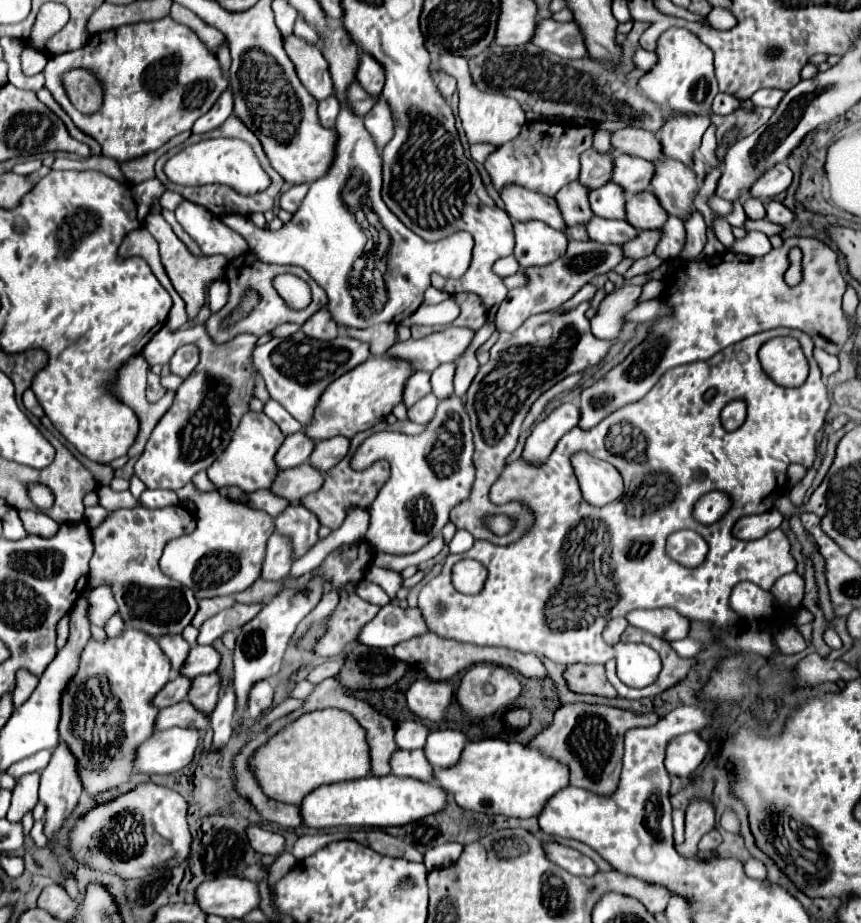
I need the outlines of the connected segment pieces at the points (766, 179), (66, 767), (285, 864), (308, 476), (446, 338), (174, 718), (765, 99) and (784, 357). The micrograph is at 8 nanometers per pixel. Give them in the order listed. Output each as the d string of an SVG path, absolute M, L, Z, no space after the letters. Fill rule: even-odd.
M780 162L772 168L768 168L758 180L756 184L752 184L750 188L750 196L760 198L760 200L770 200L776 194L784 192L792 182L792 170L788 168L786 162Z
M60 742L54 752L52 752L52 758L48 762L48 766L42 770L40 774L40 800L46 804L46 836L52 838L52 834L62 826L62 822L72 814L76 802L78 802L78 796L82 792L82 780L76 772L76 758L74 754L70 752L70 748Z
M280 854L280 858L270 866L270 876L268 876L268 884L272 886L280 876L284 876L292 864L296 864L296 858L292 854Z
M308 462L290 470L282 470L276 474L276 480L272 482L272 492L280 498L286 498L290 504L300 502L310 492L316 492L322 486L322 474L312 468Z
M450 326L420 340L410 338L406 342L396 342L388 356L408 360L408 364L412 364L412 368L416 370L432 372L440 364L454 362L460 354L464 354L472 336L474 332L468 328Z
M180 702L180 704L174 704L174 706L168 706L164 710L158 712L156 716L156 724L154 728L156 730L168 730L168 728L196 728L198 732L206 732L206 726L208 726L208 718L198 712L190 702Z
M758 90L754 96L752 96L752 102L756 106L768 106L768 108L776 108L780 104L784 96L784 90Z
M772 338L772 340L768 340L758 350L758 358L760 358L760 364L762 364L764 372L770 370L770 366L776 366L776 364L770 364L770 362L778 362L780 360L780 374L772 372L772 380L780 380L780 386L798 386L798 384L804 384L804 380L808 376L808 360L802 354L802 348L800 348L796 338Z

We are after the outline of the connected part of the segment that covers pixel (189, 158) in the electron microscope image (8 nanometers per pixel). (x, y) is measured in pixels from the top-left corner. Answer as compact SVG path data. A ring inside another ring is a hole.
M216 138L216 140L202 140L198 144L192 144L172 156L164 166L166 176L182 186L200 186L200 184L226 184L238 190L240 194L256 194L268 188L270 178L258 164L256 154L252 148L236 138Z

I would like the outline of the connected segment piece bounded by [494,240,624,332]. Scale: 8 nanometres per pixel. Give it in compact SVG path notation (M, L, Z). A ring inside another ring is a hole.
M568 240L568 252L554 260L552 264L540 266L540 268L520 268L520 272L526 276L526 286L514 288L508 292L504 302L500 304L494 324L498 332L514 332L524 324L524 320L532 314L538 312L554 312L558 310L566 300L570 300L584 284L588 284L592 278L606 274L618 262L622 260L622 250L620 246L612 244L598 244L598 242L578 242L578 240Z

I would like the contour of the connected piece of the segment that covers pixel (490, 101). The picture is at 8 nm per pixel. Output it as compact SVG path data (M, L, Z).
M438 56L436 64L432 64L436 70L444 70L446 74L454 76L458 80L458 92L460 92L460 120L466 130L468 142L490 142L494 146L502 146L510 140L514 140L520 134L520 128L526 124L524 110L520 104L508 96L502 94L490 94L490 92L480 92L470 78L468 72L468 62L462 56Z

